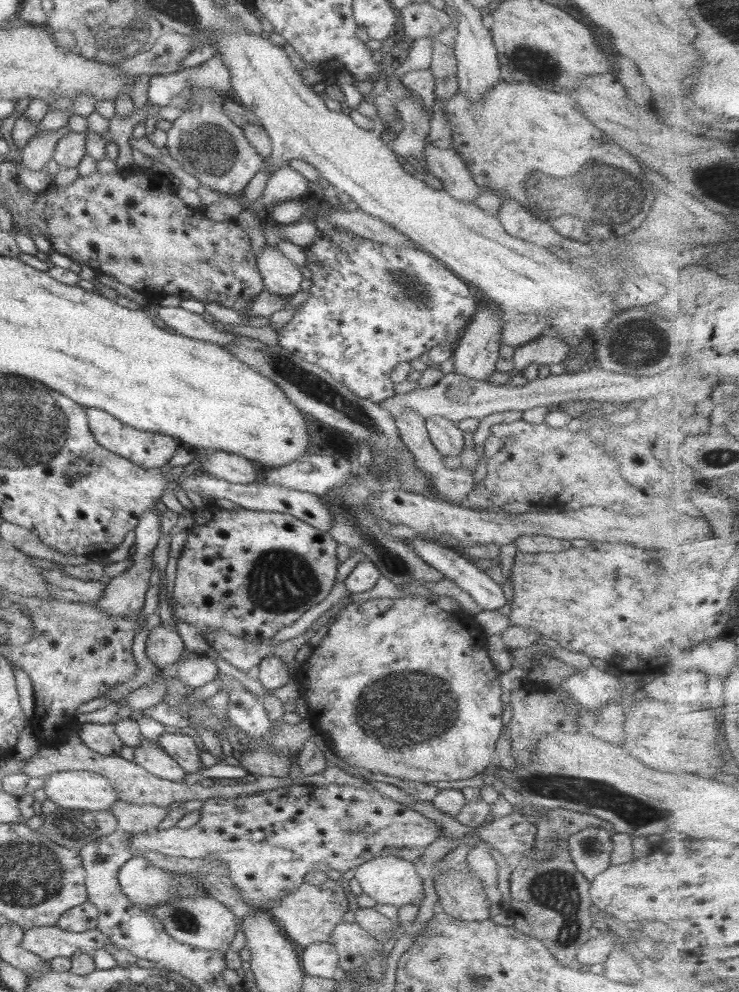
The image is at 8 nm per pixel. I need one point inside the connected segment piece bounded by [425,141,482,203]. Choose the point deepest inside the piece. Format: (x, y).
(446, 164)

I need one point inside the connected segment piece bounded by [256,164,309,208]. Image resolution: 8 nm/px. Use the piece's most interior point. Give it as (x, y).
(285, 184)

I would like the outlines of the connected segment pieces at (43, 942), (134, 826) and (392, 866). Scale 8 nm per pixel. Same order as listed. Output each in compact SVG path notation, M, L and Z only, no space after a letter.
M34 925L24 930L21 945L44 960L50 961L60 956L70 959L79 952L87 952L93 957L97 950L104 949L109 939L97 928L84 932L68 932L56 925Z
M118 800L110 807L109 812L116 817L118 830L138 835L156 828L170 810L158 808L158 806L136 806L136 804Z
M394 854L372 858L370 862L364 862L354 870L354 878L360 883L364 894L380 904L392 904L398 908L422 901L425 897L422 889L423 877L424 874L416 864L395 857Z

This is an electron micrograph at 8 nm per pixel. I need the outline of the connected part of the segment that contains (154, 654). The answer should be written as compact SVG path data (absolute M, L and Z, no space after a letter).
M161 623L151 629L145 644L147 657L160 668L170 668L186 654L178 632L164 627Z

